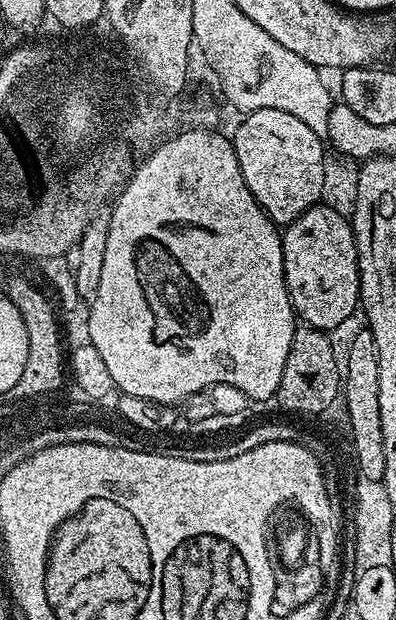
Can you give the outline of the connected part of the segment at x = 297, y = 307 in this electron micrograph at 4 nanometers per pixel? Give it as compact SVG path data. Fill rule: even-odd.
M323 202L306 210L293 224L283 229L284 277L288 296L292 299L292 310L307 327L327 330L350 318L360 308L360 279L356 261L356 243L347 215L331 209Z

